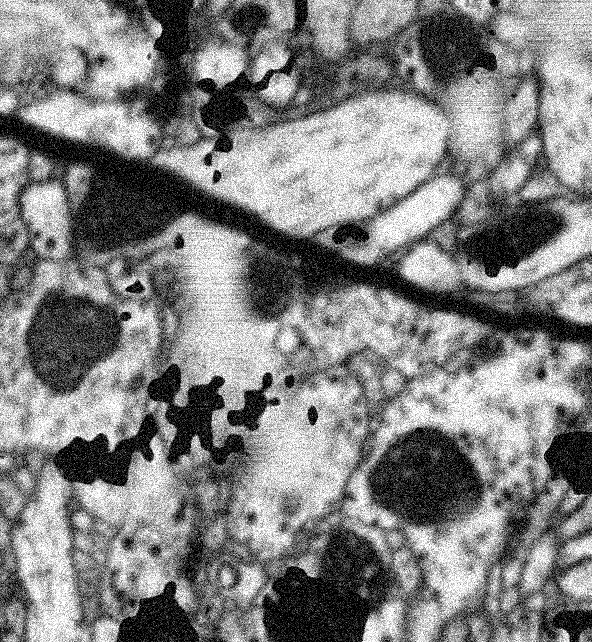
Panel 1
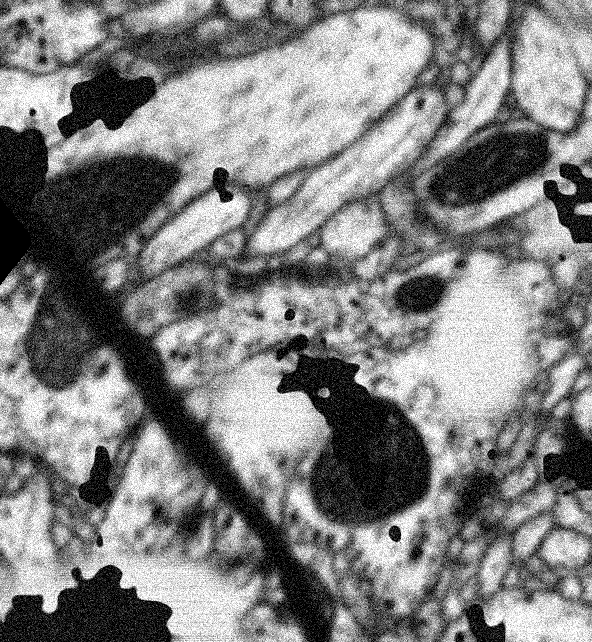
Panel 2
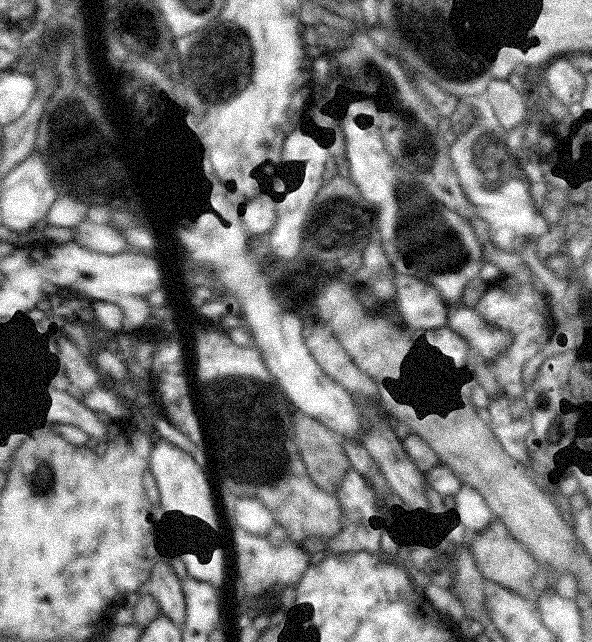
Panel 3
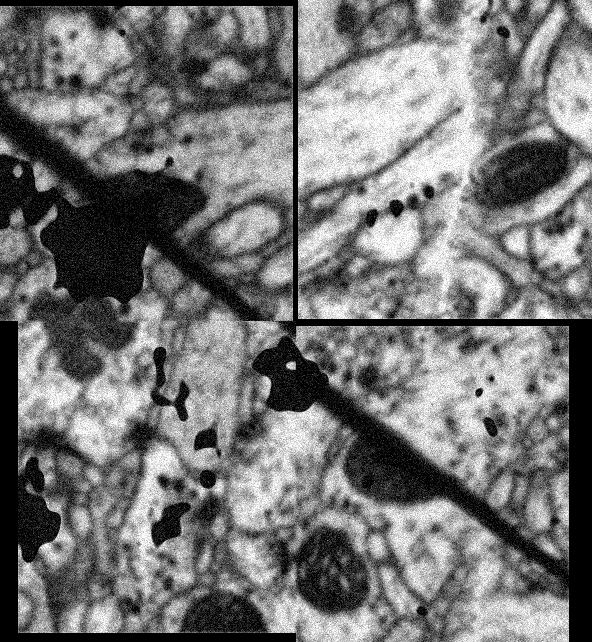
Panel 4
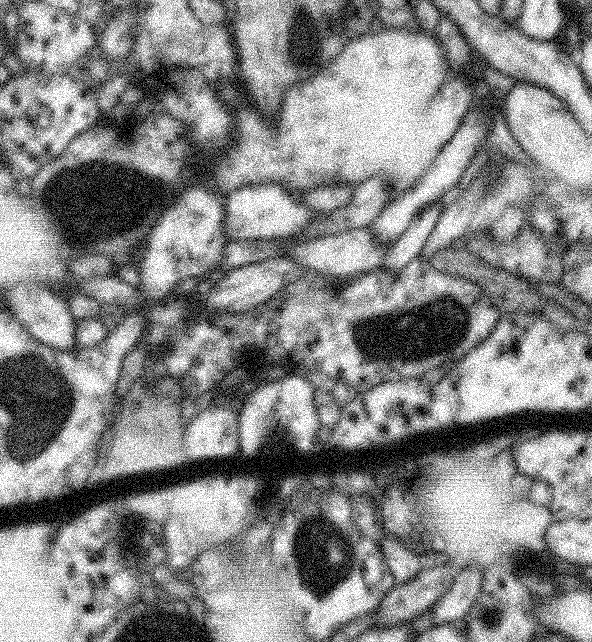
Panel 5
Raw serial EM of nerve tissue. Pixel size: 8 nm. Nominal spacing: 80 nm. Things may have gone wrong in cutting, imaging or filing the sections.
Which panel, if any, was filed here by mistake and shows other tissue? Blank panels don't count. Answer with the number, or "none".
3

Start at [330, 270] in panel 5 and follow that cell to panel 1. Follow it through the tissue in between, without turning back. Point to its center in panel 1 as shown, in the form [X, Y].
[525, 244]

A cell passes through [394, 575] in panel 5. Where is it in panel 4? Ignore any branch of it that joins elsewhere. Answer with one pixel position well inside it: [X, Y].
[407, 607]

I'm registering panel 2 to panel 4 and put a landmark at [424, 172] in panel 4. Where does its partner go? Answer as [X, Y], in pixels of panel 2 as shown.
[390, 149]

